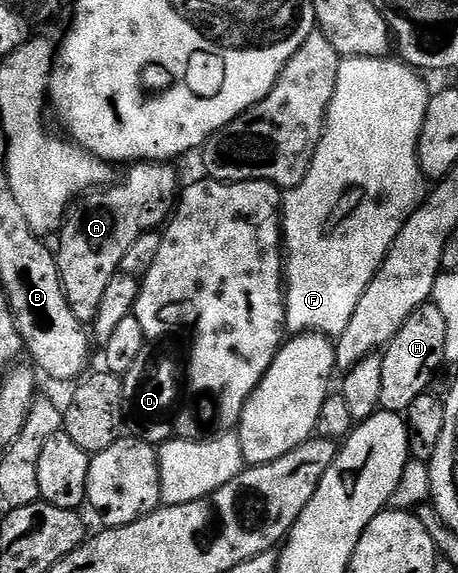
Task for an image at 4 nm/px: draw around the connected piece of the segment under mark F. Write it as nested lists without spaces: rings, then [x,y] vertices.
[[[353,57],[341,59],[338,70],[338,82],[334,90],[334,98],[328,107],[328,119],[324,122],[324,133],[320,145],[312,159],[310,170],[306,178],[297,188],[287,189],[282,196],[282,248],[286,253],[286,291],[284,293],[284,323],[287,331],[292,334],[301,332],[322,332],[329,338],[335,338],[346,330],[350,318],[357,308],[362,294],[366,294],[366,286],[370,286],[372,279],[378,274],[394,238],[402,230],[402,226],[418,210],[418,206],[426,199],[426,177],[418,162],[418,142],[420,131],[426,118],[430,88],[424,85],[419,71],[413,70],[399,59],[393,58]]]

